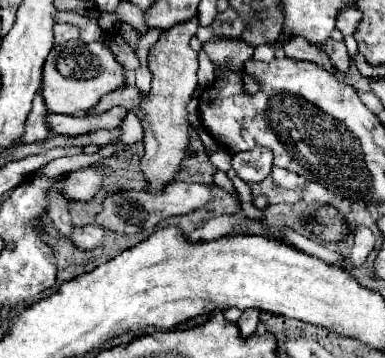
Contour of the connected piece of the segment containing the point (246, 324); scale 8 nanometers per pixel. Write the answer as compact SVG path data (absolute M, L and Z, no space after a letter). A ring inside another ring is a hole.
M248 308L248 310L244 310L244 312L242 312L240 320L236 322L236 324L238 324L238 328L240 328L240 336L242 336L242 338L248 338L248 336L256 330L258 316L260 316L260 312L258 312L258 310L254 310L254 308Z

